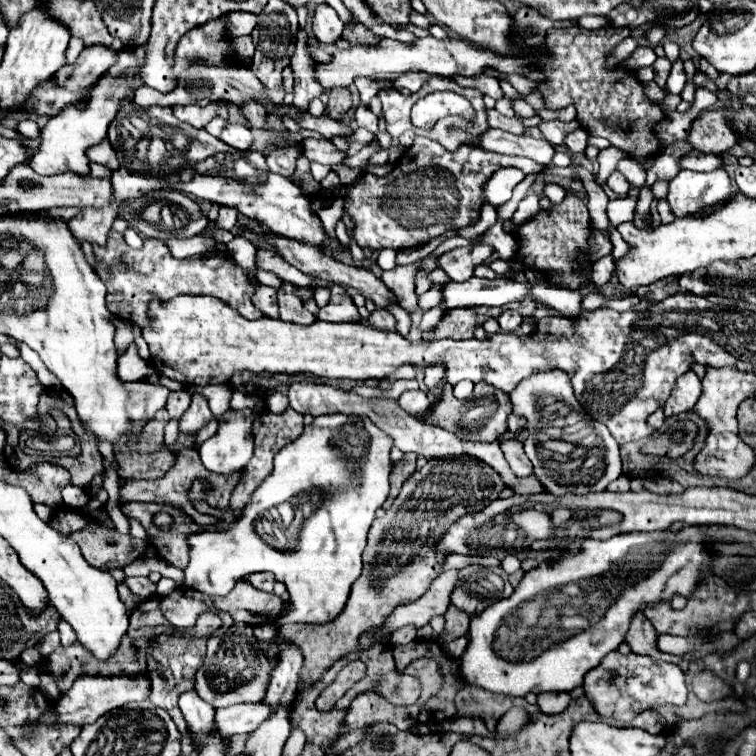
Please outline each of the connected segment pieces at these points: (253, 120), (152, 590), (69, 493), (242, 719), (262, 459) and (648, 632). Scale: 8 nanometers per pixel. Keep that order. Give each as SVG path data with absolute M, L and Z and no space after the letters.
M246 103L246 105L242 105L242 111L244 111L244 115L248 117L252 129L260 129L260 131L272 133L272 131L266 127L268 115L266 115L266 111L264 111L262 105L258 105L258 103Z
M126 577L124 585L128 585L128 589L138 597L154 597L156 595L156 585L148 577Z
M68 485L62 493L64 497L64 505L70 507L70 509L82 509L86 505L86 491L74 487L74 485Z
M254 703L254 705L232 705L226 709L216 711L216 723L218 733L222 737L232 735L248 735L250 731L258 729L266 717L270 717L274 709L270 709L266 703Z
M286 409L284 413L280 415L274 415L270 411L262 411L262 415L258 415L258 419L254 421L254 427L252 427L252 433L254 433L254 457L250 459L250 463L246 465L244 469L244 475L242 479L238 481L236 489L232 491L232 497L230 497L230 509L234 513L240 513L242 507L246 507L246 503L250 503L250 497L254 493L254 489L258 489L258 485L266 479L266 475L272 473L272 459L274 455L288 443L296 441L300 435L302 435L302 429L304 429L304 421L302 421L302 415L296 413L294 409Z
M636 613L626 637L626 643L630 645L630 649L636 653L654 657L658 661L664 661L664 657L668 655L656 647L656 639L658 639L658 633L652 629L652 623L642 613Z

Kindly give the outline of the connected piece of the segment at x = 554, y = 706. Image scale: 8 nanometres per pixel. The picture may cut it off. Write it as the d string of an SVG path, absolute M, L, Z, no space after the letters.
M542 693L538 695L538 707L540 711L554 715L554 713L562 713L568 705L570 705L572 697L570 693Z

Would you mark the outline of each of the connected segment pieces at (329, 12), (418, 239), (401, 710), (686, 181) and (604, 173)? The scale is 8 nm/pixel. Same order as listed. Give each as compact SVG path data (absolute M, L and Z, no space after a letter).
M322 3L314 11L312 29L314 29L314 35L318 37L318 41L322 45L334 45L340 39L340 35L342 35L344 23L340 21L338 13L330 5Z
M416 137L414 145L404 151L404 155L394 165L388 177L374 177L370 173L364 173L344 197L344 213L348 213L354 221L356 243L362 249L392 247L400 251L400 249L424 245L446 229L458 229L460 225L470 225L470 221L478 219L478 213L480 213L480 205L483 201L480 199L480 185L483 185L496 169L502 169L502 167L518 167L524 173L534 173L534 175L546 169L544 165L524 157L506 157L472 145L460 145L456 151L448 151L438 141L432 141L428 137Z
M366 691L352 701L348 715L346 715L344 731L358 729L358 727L378 723L378 721L396 723L398 717L414 717L414 713L420 713L420 707L422 703L416 703L412 707L398 707L386 701L384 697L380 697L378 693Z
M684 169L678 173L678 177L674 177L669 182L667 196L674 215L686 217L718 201L732 199L734 195L747 197L730 185L728 173L724 169L716 169L710 173L696 173L696 171Z
M608 147L608 149L600 151L600 155L598 155L600 171L598 171L598 175L596 175L598 185L604 185L606 179L616 171L616 163L618 163L620 159L626 159L626 157L628 157L628 155L622 153L622 151L616 149L616 147Z

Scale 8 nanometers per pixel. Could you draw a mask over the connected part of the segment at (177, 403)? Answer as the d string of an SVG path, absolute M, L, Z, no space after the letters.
M186 389L172 391L166 403L166 411L170 413L170 419L180 419L186 413L188 405L190 405L190 393Z

